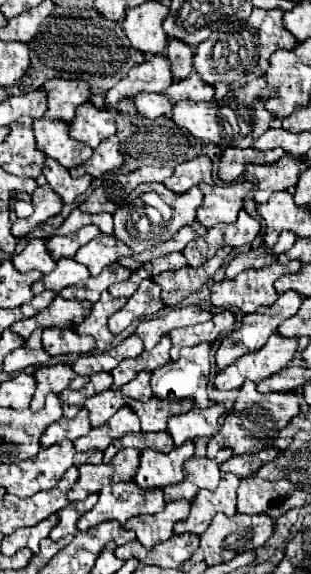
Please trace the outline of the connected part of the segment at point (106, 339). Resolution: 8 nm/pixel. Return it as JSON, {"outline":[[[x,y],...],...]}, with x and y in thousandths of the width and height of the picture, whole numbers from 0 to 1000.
{"outline":[[[347,507],[322,517],[315,528],[302,528],[289,549],[238,573],[251,584],[296,584],[309,591],[309,608],[341,611],[360,601],[360,580],[347,577],[347,552],[373,542],[386,542],[405,531],[405,521],[367,521]]]}

